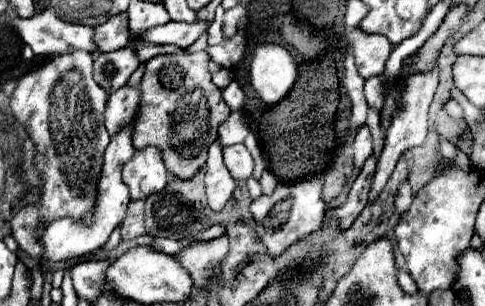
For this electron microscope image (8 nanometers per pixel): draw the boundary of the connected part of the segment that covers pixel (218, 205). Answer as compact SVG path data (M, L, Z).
M214 141L210 145L208 161L206 161L206 197L212 211L220 211L226 201L234 195L236 181L228 173L222 161L222 145Z

